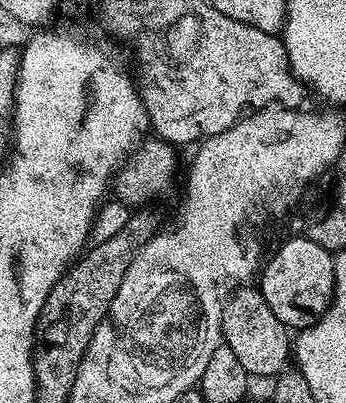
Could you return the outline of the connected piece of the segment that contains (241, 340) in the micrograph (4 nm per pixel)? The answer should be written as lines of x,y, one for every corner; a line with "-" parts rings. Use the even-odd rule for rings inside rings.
239,287
230,294
222,306
222,339
225,345
232,347
240,367
251,378
277,378
287,368
286,360
292,357
292,333
276,315
272,315
272,307
264,303
261,288

